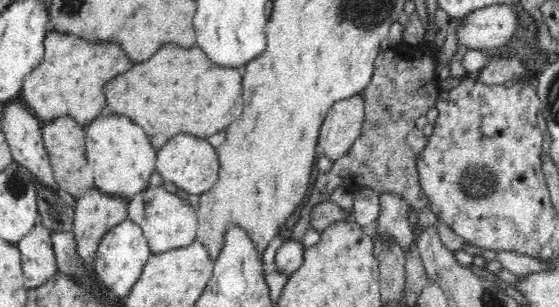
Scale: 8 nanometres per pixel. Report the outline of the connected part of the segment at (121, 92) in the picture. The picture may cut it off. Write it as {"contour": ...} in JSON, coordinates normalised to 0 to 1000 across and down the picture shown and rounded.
{"contour":[[[313,137],[295,143],[268,195],[190,270],[193,352],[254,410],[277,485],[318,430],[370,453],[408,417],[435,362],[433,231],[397,215],[386,215],[354,147],[333,160]]]}

